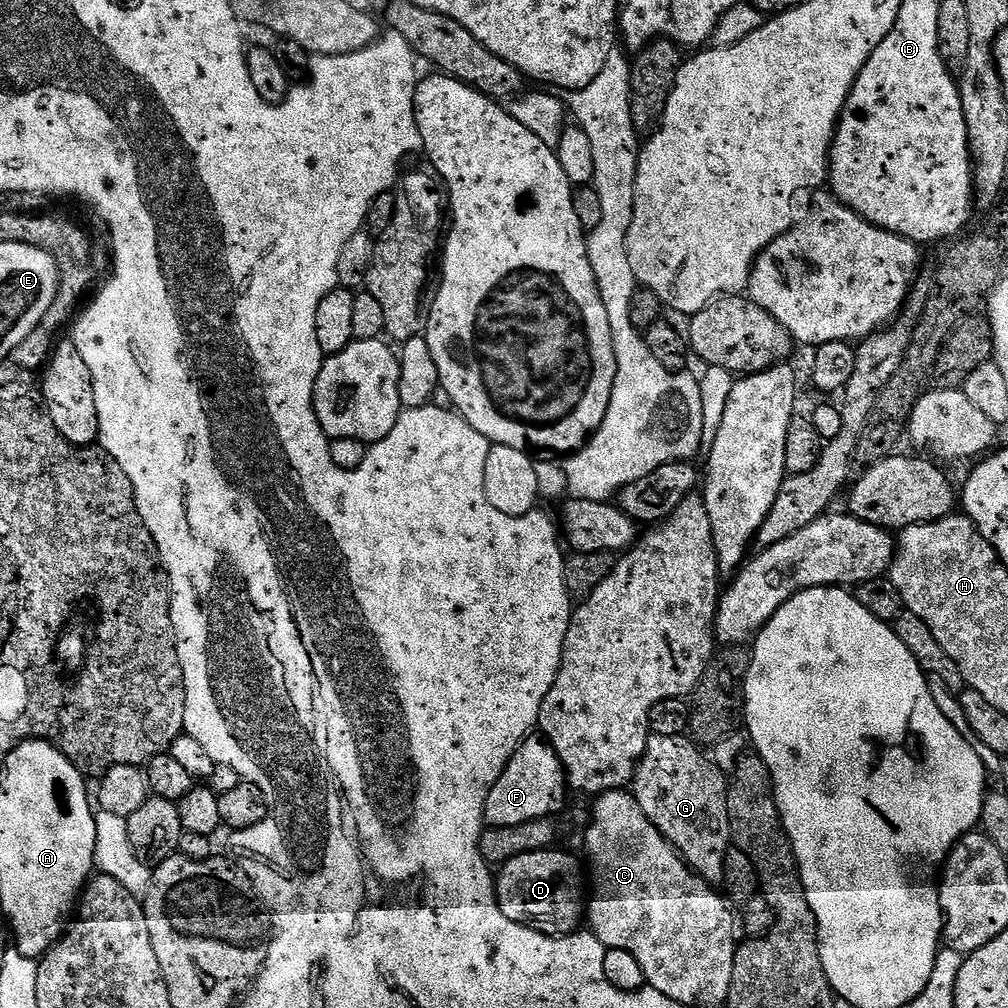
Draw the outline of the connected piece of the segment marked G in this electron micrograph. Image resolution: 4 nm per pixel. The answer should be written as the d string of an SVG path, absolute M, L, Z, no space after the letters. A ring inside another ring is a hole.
M649 735L644 757L636 765L636 775L632 778L630 791L638 806L642 806L642 814L646 814L653 826L671 842L688 867L707 884L720 886L724 882L724 855L732 844L728 817L729 777L699 751L703 752L687 735L674 738Z

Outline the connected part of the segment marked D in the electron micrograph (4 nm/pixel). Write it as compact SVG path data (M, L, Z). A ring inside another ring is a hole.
M541 850L518 854L518 858L510 858L505 864L499 865L495 873L496 901L510 918L510 922L523 924L525 928L532 928L547 936L570 936L581 927L582 917L586 912L586 880L580 877L580 864L568 852L557 850Z

